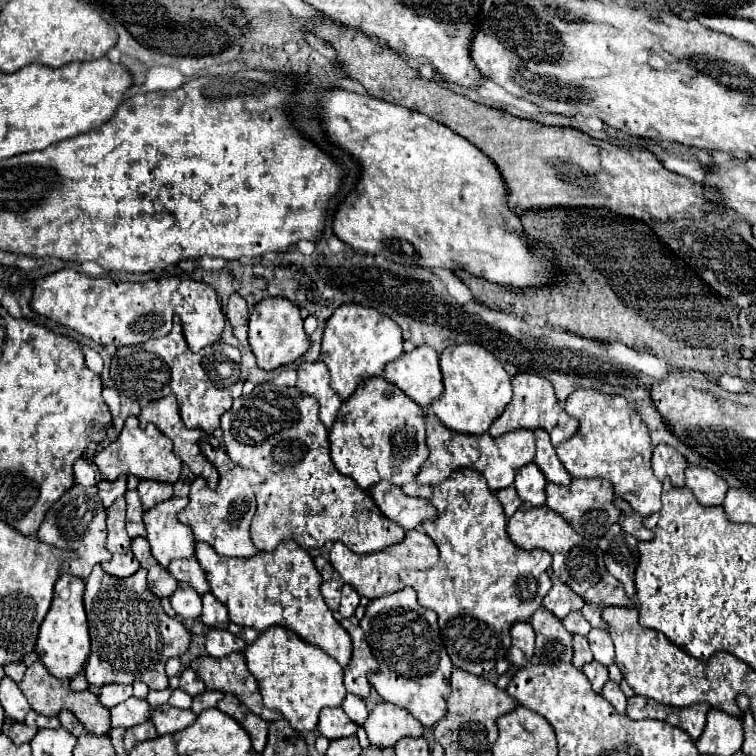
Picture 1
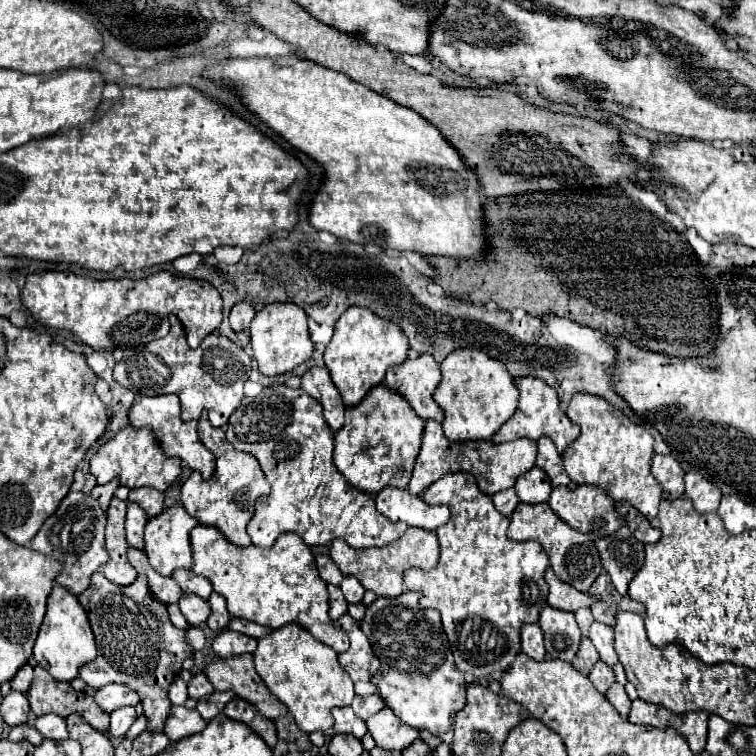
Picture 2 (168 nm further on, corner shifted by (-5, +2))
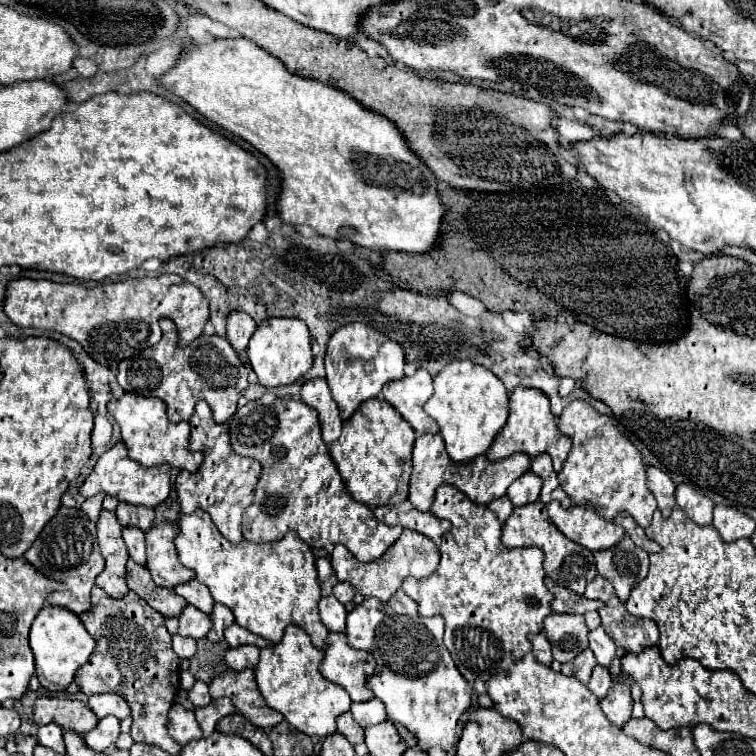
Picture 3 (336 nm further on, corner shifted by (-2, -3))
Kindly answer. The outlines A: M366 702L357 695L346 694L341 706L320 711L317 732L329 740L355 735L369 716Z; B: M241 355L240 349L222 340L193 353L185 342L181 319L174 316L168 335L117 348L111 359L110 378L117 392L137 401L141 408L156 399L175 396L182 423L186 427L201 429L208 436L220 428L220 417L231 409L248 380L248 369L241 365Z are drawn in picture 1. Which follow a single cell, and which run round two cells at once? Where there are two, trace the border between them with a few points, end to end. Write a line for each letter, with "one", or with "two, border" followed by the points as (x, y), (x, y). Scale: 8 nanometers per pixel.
A: two, border (340, 706), (349, 717), (358, 727)
B: one

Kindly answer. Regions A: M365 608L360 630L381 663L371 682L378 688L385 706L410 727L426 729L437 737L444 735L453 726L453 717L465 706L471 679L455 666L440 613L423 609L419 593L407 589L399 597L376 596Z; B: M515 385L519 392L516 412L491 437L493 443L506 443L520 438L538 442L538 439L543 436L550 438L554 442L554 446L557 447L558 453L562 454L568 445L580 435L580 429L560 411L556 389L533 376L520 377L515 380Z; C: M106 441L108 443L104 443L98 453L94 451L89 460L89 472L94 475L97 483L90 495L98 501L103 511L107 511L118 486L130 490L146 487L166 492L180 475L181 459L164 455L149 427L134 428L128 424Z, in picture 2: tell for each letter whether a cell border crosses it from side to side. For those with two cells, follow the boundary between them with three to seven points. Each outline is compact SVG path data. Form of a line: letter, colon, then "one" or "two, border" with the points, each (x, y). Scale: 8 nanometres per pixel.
A: one
B: one
C: two, border (97, 485), (114, 478), (120, 485)

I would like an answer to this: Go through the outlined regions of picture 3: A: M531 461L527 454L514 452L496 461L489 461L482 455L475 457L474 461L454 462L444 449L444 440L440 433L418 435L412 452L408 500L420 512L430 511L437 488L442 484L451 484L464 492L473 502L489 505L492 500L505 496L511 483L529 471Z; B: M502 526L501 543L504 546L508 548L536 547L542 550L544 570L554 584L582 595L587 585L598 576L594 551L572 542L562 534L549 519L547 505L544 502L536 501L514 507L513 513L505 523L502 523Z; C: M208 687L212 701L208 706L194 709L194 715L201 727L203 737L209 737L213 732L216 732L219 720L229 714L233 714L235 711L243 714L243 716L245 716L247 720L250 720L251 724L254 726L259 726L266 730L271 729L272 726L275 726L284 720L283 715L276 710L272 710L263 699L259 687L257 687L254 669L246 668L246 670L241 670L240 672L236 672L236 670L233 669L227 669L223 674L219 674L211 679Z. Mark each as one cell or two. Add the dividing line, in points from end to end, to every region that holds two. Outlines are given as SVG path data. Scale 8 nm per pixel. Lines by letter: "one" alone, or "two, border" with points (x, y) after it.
A: one
B: one
C: two, border (212, 699), (225, 696), (236, 710)

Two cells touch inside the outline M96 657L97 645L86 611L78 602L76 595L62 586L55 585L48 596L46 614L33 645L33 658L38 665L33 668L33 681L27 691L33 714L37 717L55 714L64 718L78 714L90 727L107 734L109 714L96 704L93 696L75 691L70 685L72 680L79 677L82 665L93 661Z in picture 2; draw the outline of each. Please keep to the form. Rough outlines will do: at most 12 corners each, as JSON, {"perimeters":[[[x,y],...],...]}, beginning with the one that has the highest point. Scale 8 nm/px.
{"perimeters":[[[55,585],[33,658],[55,680],[79,677],[97,645],[76,595]],[[36,665],[27,698],[34,715],[78,714],[107,734],[109,714]]]}

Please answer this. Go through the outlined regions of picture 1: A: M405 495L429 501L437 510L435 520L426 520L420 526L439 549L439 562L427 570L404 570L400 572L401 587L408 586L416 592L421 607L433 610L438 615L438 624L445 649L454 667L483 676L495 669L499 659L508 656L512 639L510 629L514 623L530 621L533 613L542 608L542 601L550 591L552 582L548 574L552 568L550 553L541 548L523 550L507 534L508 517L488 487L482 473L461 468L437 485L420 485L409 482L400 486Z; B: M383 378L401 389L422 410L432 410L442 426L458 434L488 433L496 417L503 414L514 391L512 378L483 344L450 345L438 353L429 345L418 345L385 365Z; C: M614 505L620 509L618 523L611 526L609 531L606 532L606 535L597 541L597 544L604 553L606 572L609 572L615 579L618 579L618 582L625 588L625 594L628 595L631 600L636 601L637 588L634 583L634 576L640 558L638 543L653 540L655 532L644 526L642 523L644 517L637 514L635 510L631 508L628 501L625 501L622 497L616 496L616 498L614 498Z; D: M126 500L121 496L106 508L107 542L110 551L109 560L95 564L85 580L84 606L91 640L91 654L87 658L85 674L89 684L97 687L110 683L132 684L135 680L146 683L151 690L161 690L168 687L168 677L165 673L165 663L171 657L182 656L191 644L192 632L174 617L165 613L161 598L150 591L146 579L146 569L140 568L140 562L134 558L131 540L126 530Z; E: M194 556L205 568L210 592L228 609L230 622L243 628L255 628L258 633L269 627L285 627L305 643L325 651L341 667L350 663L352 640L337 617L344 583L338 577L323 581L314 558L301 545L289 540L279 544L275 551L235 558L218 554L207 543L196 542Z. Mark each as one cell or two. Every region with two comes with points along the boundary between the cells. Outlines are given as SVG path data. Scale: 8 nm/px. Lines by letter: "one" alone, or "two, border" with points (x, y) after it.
A: one
B: two, border (439, 353), (439, 370), (443, 387), (440, 394), (430, 403), (430, 409)
C: two, border (618, 523), (624, 530), (640, 541)
D: two, border (101, 564), (100, 566), (106, 572), (120, 578), (128, 576), (140, 568)
E: two, border (323, 581), (319, 586), (320, 594), (326, 605), (336, 613)

